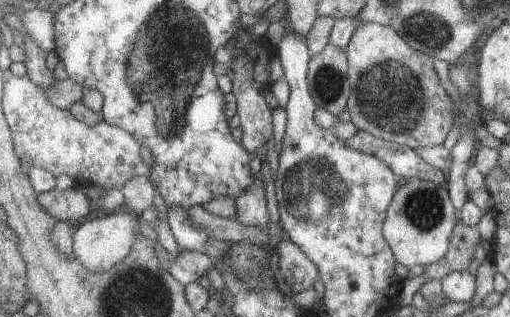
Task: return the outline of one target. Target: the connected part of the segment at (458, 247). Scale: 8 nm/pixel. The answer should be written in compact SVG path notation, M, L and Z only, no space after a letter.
M456 223L451 235L449 235L447 253L439 261L424 267L423 278L425 281L440 280L449 272L466 270L469 261L473 258L475 245L479 241L476 227L467 227L461 223Z

